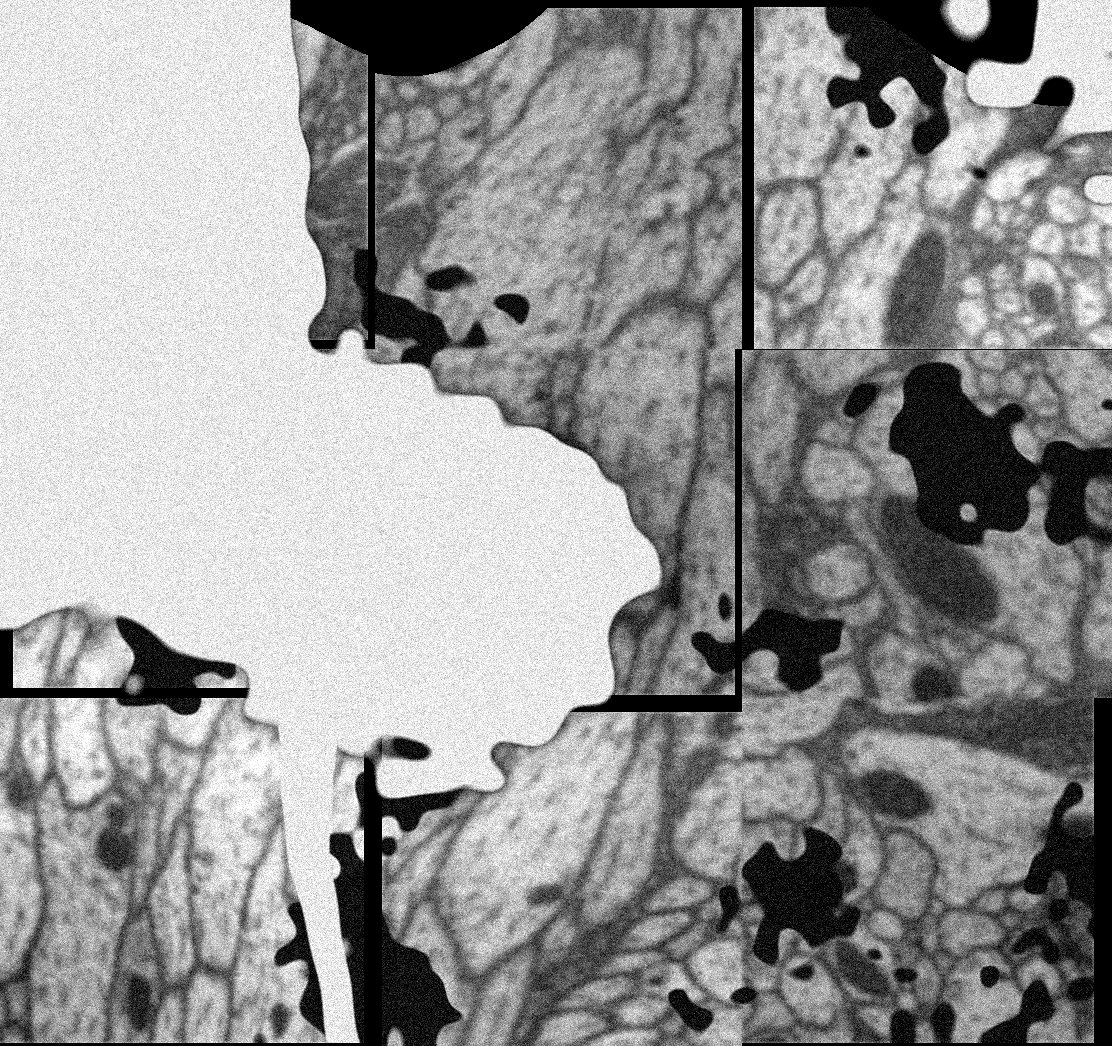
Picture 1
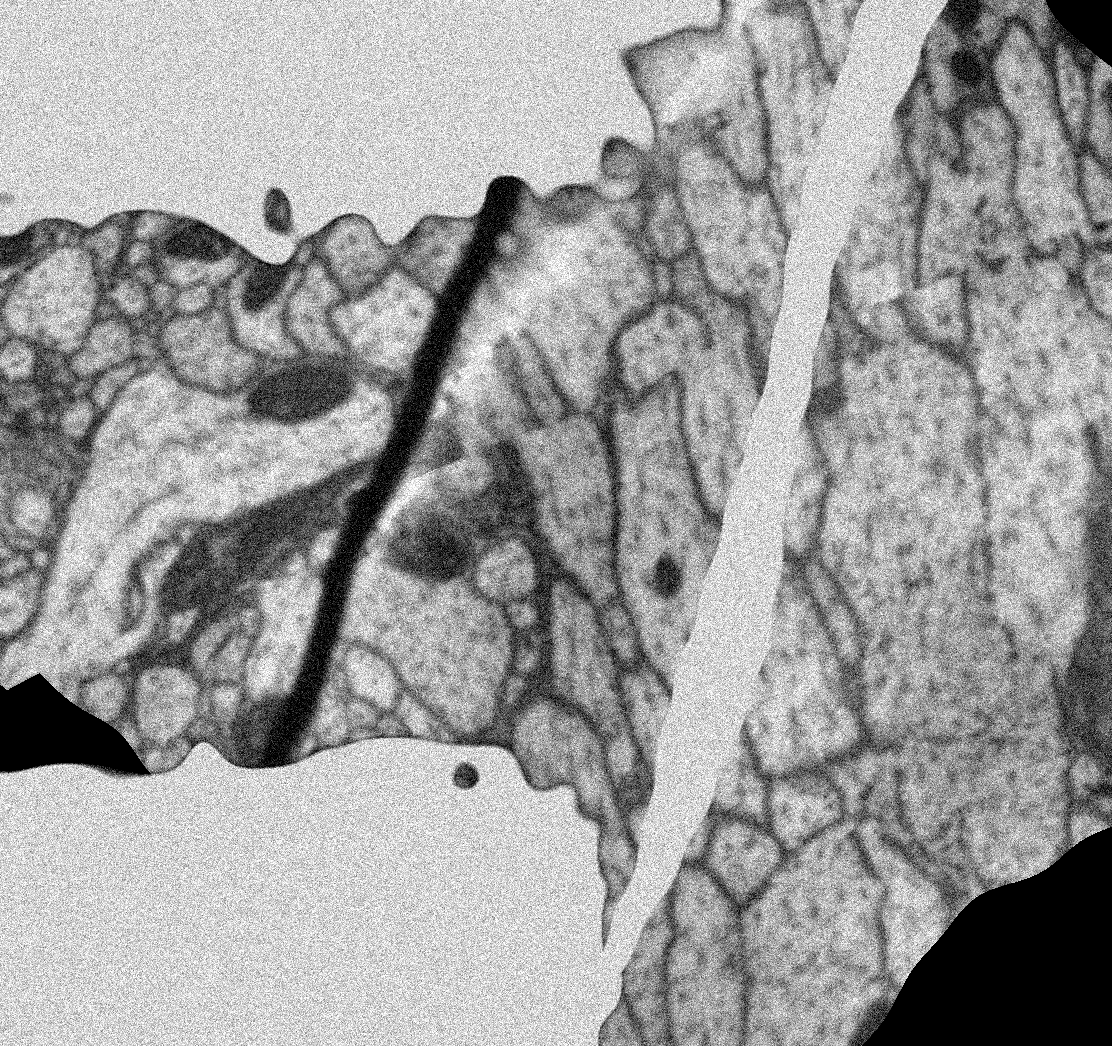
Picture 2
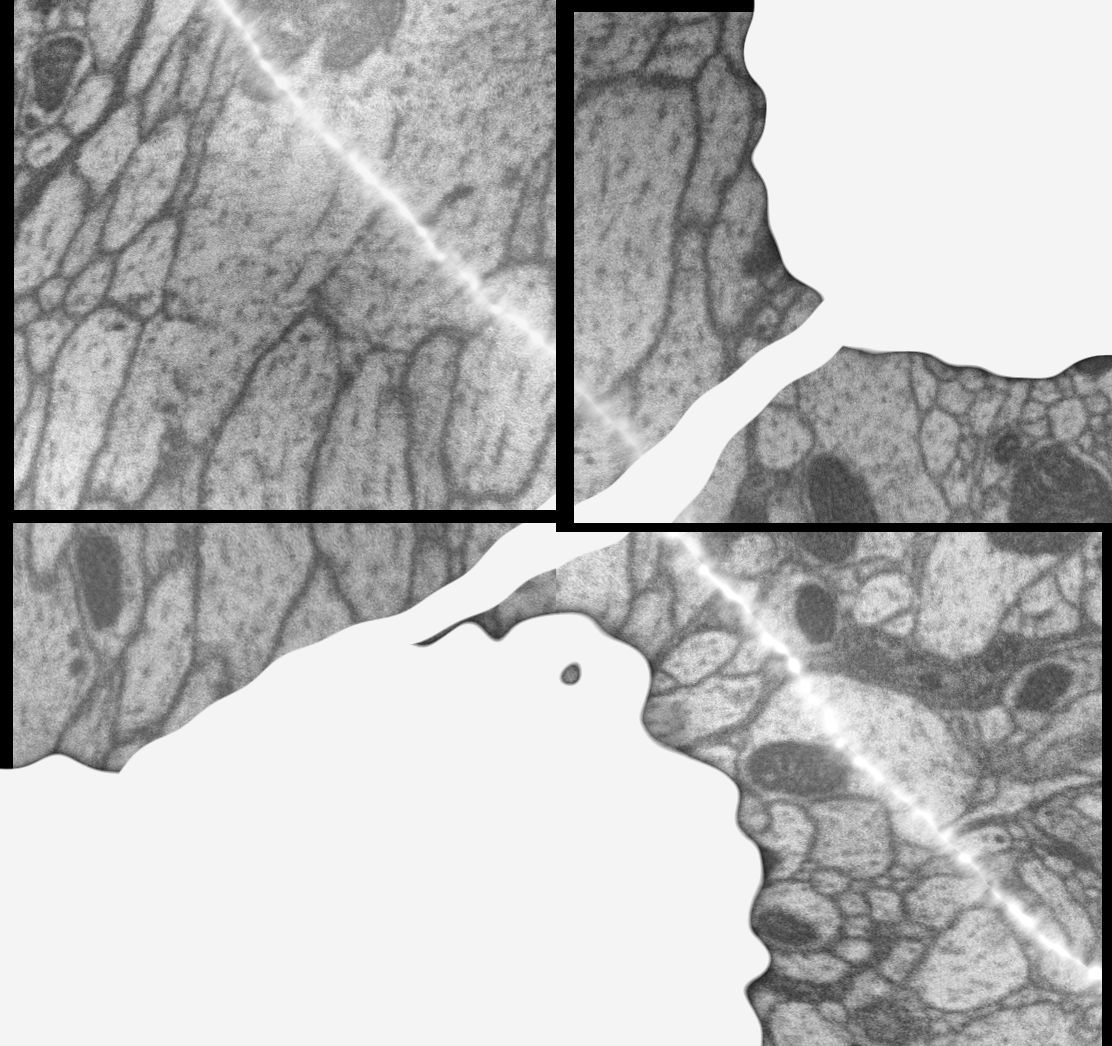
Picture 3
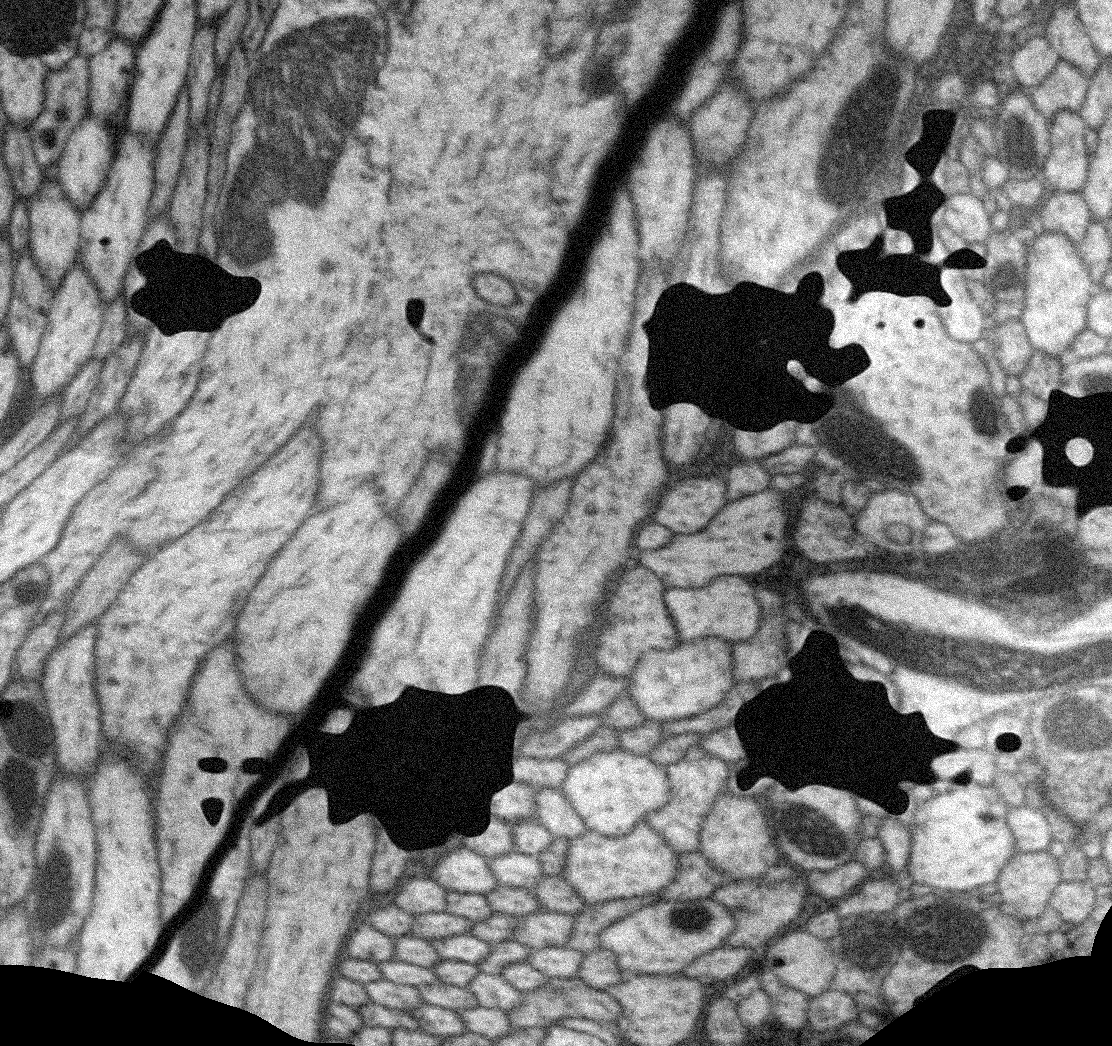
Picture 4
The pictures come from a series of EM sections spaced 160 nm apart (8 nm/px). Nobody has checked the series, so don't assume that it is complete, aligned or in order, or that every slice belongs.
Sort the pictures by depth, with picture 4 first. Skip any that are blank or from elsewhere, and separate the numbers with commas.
4, 1, 2, 3

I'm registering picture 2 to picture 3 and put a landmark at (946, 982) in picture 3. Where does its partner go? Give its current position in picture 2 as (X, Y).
(82, 265)

